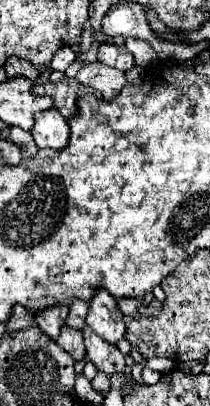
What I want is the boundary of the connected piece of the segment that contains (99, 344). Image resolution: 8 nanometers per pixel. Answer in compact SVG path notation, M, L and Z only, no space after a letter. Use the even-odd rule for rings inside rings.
M88 325L82 329L84 333L84 341L86 341L86 353L88 359L104 373L114 375L116 371L124 371L126 363L124 363L124 355L120 353L120 349L108 341L104 341L102 337L98 337Z

